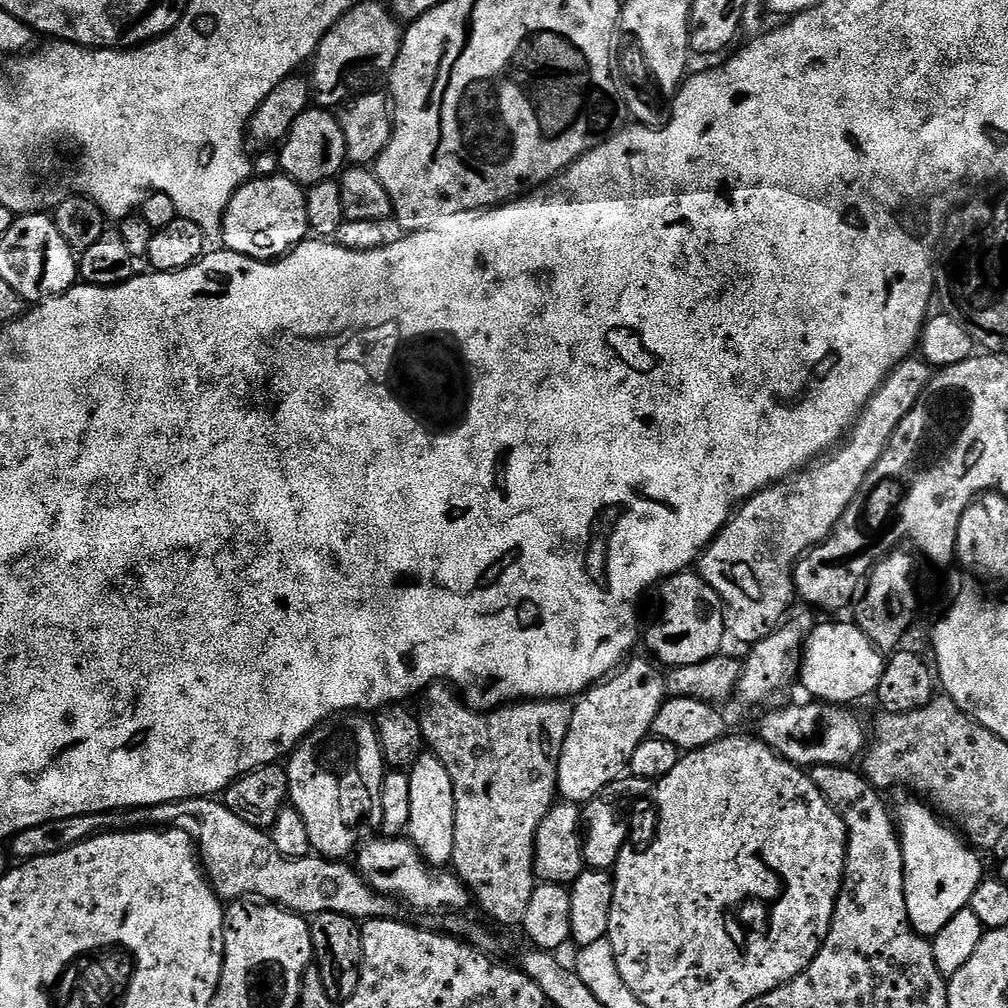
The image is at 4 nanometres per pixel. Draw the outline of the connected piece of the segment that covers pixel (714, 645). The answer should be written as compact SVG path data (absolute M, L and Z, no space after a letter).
M692 570L668 577L659 585L659 592L664 609L646 632L651 655L661 665L668 664L669 669L694 666L721 655L724 636L726 640L726 609L719 594Z

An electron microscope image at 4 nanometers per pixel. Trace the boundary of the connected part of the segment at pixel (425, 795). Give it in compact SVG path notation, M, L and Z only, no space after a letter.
M422 754L408 772L410 780L410 822L407 839L420 851L420 855L436 870L444 870L452 863L454 854L454 782L435 754Z

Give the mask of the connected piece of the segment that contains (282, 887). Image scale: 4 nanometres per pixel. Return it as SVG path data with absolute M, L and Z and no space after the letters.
M216 798L199 800L181 800L175 804L156 804L153 808L134 808L119 812L99 812L98 814L78 814L74 818L62 818L54 822L42 822L42 826L30 826L30 830L22 830L10 841L10 852L17 861L46 858L50 854L58 854L63 848L73 848L91 836L101 832L123 832L140 830L145 826L175 826L194 837L198 845L198 856L202 867L211 883L212 889L221 901L231 902L245 898L259 898L269 904L279 904L289 912L298 912L305 918L314 918L319 912L346 914L357 922L366 920L390 920L397 915L397 901L391 896L384 896L373 890L368 881L360 875L355 867L348 862L329 860L319 854L309 854L297 860L287 860L278 850L274 850L274 842L267 831L250 826L250 822L242 822L238 814L234 814L226 805Z

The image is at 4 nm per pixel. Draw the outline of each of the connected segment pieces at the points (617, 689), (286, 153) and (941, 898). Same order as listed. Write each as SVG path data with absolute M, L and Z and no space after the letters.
M633 659L631 662L625 663L623 667L619 669L615 674L603 679L599 684L592 685L591 688L588 689L587 692L583 693L575 701L574 707L570 712L570 723L568 726L568 733L566 734L566 738L564 739L564 745L562 746L562 754L560 755L560 761L558 762L558 778L556 779L556 786L559 792L559 795L563 797L565 801L569 804L574 804L577 806L583 806L588 803L589 800L593 800L598 795L601 795L605 791L604 788L607 784L612 784L616 779L619 778L620 775L625 775L626 769L628 767L628 763L630 762L630 758L634 754L634 750L638 747L638 745L643 742L643 740L651 733L652 723L654 722L654 718L658 714L658 710L664 705L664 701L666 699L666 676L651 659L648 660L636 660Z
M310 106L298 114L298 122L290 126L290 134L278 148L279 171L301 186L336 180L346 167L346 138L339 119L329 109Z
M915 799L901 806L900 816L898 812L900 849L904 852L906 910L917 936L935 938L954 914L971 905L972 896L980 889L986 872L979 854L972 849L975 847L955 827L947 828L943 819L936 820L937 813L923 799Z

